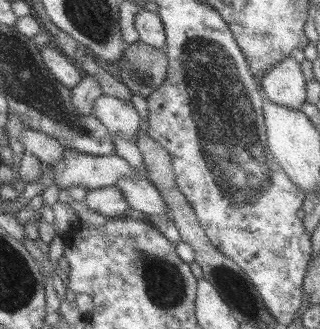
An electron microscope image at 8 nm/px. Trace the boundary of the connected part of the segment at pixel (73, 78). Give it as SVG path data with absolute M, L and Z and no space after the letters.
M42 46L39 48L39 55L46 72L50 72L64 88L72 88L82 77L82 72L75 63L70 62L56 48Z

